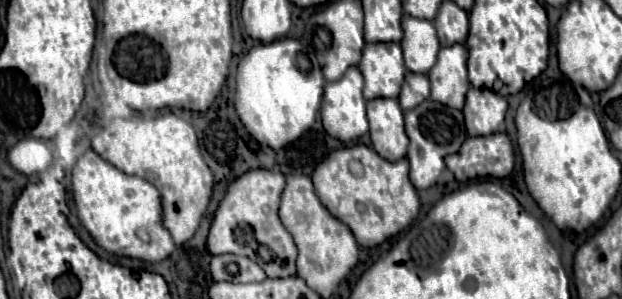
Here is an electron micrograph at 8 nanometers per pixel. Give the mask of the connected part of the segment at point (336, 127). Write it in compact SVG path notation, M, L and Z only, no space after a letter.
M350 67L342 79L326 83L326 89L322 93L322 125L328 135L340 139L340 141L352 141L368 133L368 119L366 119L366 101L362 97L362 73L356 67Z

